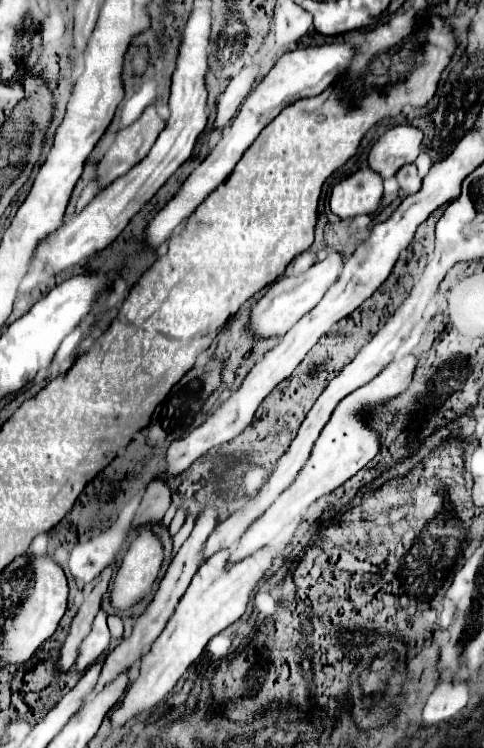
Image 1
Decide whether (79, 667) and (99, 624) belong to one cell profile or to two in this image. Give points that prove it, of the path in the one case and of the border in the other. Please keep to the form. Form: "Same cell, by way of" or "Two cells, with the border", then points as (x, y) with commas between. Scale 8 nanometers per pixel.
Same cell, by way of (98, 646)

